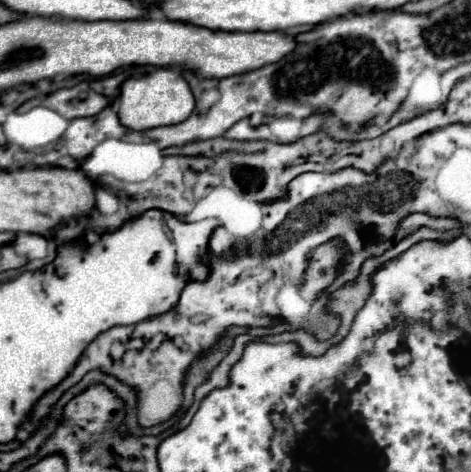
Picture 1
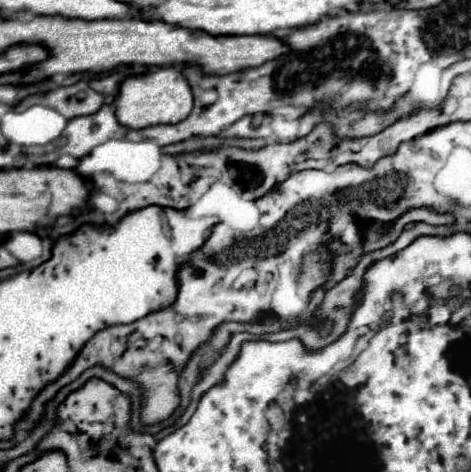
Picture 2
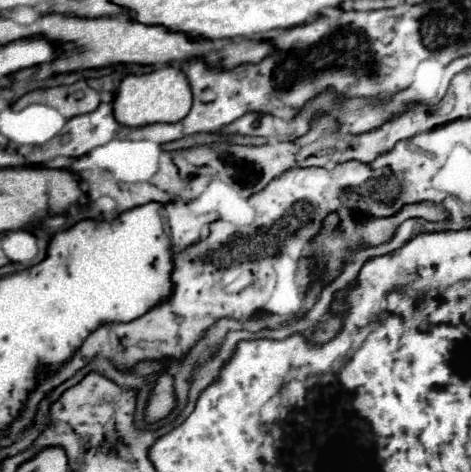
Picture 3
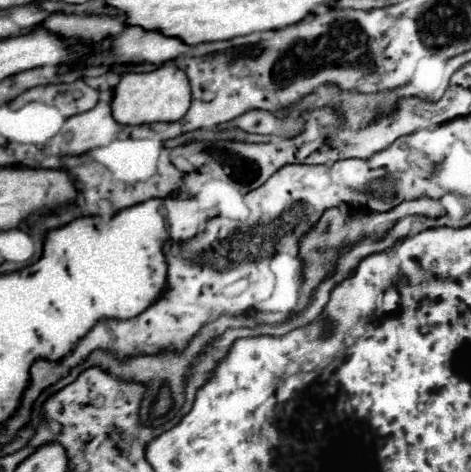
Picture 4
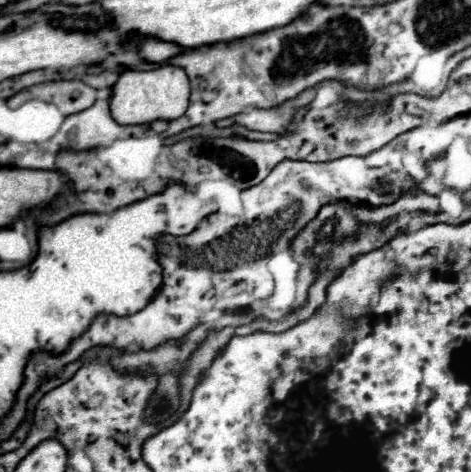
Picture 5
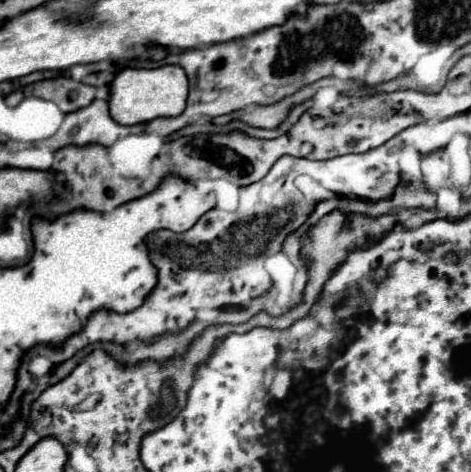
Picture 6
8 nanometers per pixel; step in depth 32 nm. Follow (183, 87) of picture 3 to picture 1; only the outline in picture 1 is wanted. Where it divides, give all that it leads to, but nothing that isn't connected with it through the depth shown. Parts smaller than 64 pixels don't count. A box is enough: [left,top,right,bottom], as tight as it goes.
[118,68,194,130]

